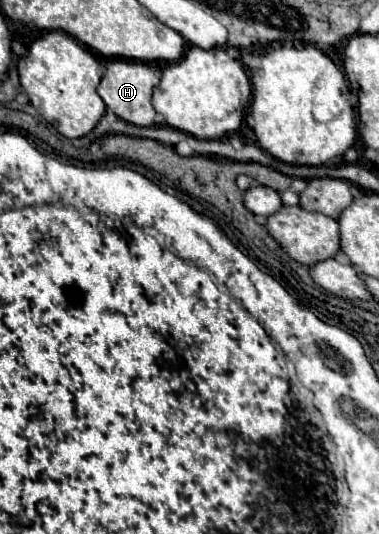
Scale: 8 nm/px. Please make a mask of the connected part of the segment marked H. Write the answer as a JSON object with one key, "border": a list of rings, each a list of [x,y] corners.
{"border":[[[115,59],[108,63],[97,93],[119,119],[139,125],[139,127],[151,127],[155,119],[155,109],[151,105],[151,93],[155,85],[159,85],[161,76],[161,69],[156,62]]]}

